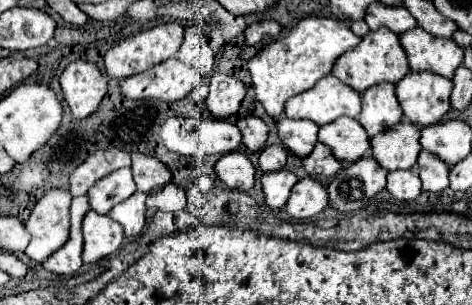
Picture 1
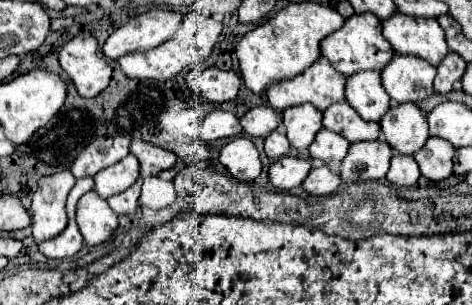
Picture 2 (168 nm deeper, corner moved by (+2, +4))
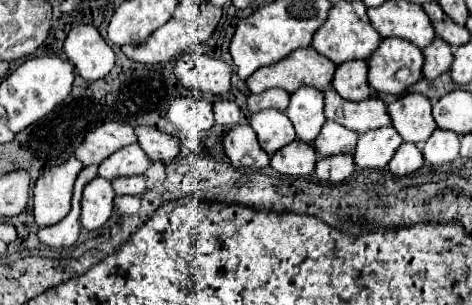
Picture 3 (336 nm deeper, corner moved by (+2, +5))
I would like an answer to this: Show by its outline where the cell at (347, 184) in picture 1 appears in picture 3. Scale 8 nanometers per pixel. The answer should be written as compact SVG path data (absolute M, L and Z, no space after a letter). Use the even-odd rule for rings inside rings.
M392 127L364 133L358 139L354 163L358 169L386 169L400 145L402 141L396 137L396 129Z

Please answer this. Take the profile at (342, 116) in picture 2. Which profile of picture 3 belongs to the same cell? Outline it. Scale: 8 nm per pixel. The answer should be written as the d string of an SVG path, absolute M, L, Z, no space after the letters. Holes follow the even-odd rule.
M334 89L324 91L324 115L326 119L340 123L342 127L354 133L368 133L390 125L386 105L378 97L370 97L368 101L360 103L350 103L344 101Z

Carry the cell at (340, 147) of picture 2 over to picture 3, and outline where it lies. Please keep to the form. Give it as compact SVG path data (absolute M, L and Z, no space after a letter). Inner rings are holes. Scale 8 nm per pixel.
M326 121L320 135L314 141L314 149L322 157L340 155L340 153L354 153L358 135L350 133L342 125L336 125L334 121Z

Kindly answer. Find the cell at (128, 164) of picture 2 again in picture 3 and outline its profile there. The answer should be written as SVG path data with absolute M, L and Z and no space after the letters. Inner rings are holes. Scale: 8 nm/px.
M138 143L126 145L126 149L116 151L108 161L102 161L98 169L98 177L104 177L108 181L114 181L118 177L132 177L142 175L150 167L150 159L140 149Z

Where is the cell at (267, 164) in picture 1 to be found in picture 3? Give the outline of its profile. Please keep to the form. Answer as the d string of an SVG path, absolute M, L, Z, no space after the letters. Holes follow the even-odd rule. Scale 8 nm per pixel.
M274 109L252 115L250 125L256 131L262 149L268 155L274 155L278 149L286 147L288 143L292 143L296 139L296 133L294 133L288 117Z

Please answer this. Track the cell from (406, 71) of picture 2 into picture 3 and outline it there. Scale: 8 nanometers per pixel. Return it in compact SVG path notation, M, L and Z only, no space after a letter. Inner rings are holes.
M382 39L380 49L368 59L368 83L376 93L402 95L422 79L424 55L410 41Z

